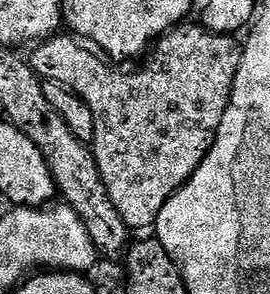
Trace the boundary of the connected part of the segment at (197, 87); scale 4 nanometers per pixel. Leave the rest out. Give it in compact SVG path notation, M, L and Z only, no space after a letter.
M181 24L169 30L168 33L163 34L155 45L151 47L150 55L152 54L152 58L145 57L139 63L141 66L137 70L119 70L116 67L119 65L113 64L103 53L93 49L87 41L81 40L68 32L57 32L51 38L45 38L43 42L33 45L31 47L32 55L27 55L26 58L33 72L44 82L62 84L62 88L66 88L70 92L77 94L86 104L86 108L90 108L91 114L94 115L94 140L90 144L90 149L96 158L98 172L102 176L102 184L106 184L106 192L110 192L110 200L114 200L114 208L118 208L118 216L122 216L122 220L128 226L129 231L132 232L144 230L147 226L148 229L155 227L158 216L166 204L166 200L170 200L170 196L174 196L192 179L194 172L200 167L202 160L208 155L210 148L214 144L216 133L222 124L222 116L226 112L228 101L232 95L234 80L238 76L240 52L242 49L241 43L231 34L215 34L209 30L205 30L203 25L200 24L196 24L196 26L188 25Z

